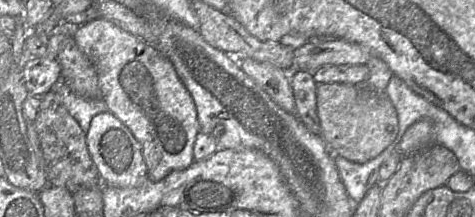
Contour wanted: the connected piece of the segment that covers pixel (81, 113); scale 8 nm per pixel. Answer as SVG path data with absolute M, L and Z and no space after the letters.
M62 76L50 91L54 91L61 97L64 106L85 133L89 130L92 119L108 110L102 99L84 99L76 96L67 86Z

